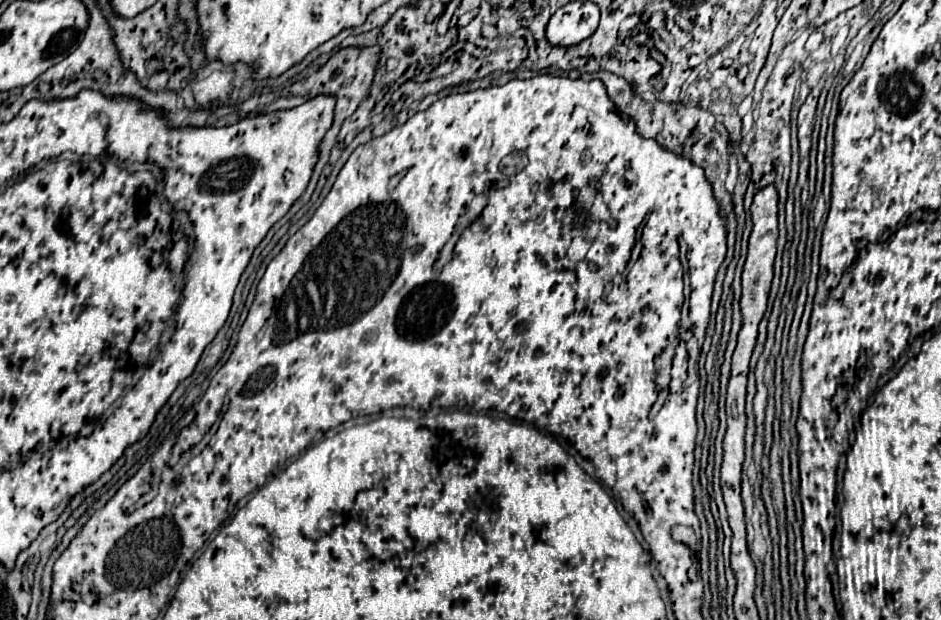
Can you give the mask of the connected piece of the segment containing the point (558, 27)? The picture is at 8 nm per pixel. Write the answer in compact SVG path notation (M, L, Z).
M572 1L559 8L547 25L553 45L571 47L591 37L600 21L599 7L591 1Z

